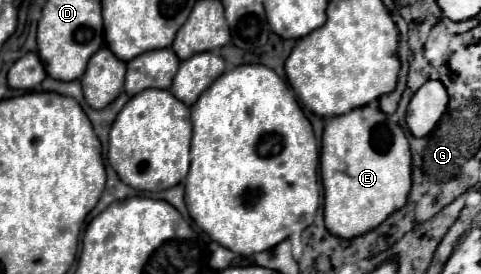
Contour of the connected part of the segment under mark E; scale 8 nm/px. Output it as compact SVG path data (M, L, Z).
M375 105L327 119L321 141L325 225L343 239L363 235L401 209L411 189L411 153L403 129Z

